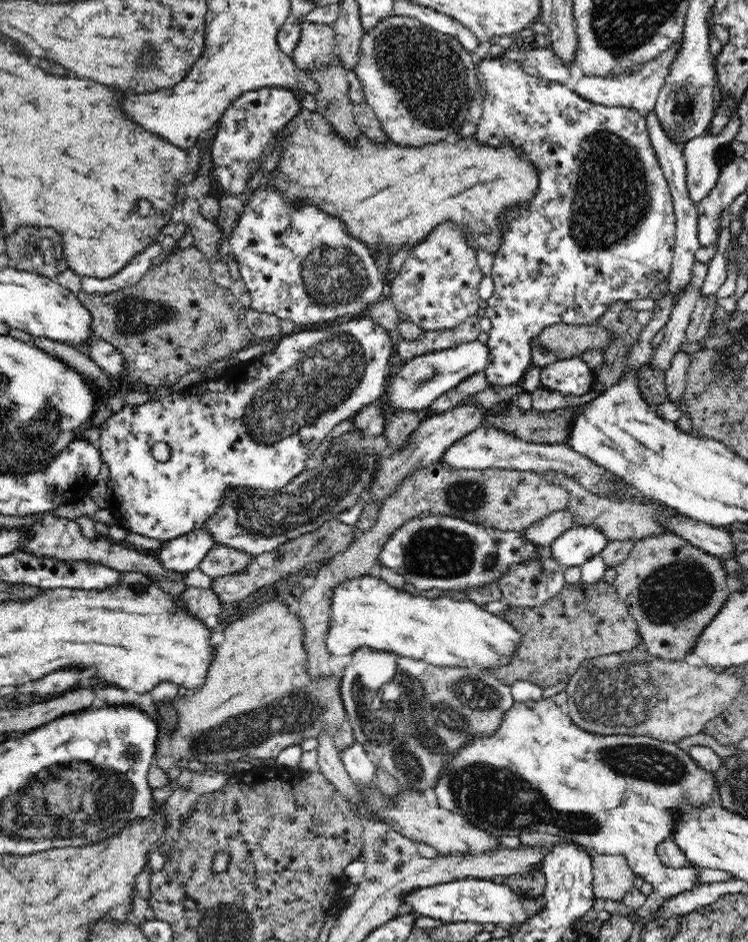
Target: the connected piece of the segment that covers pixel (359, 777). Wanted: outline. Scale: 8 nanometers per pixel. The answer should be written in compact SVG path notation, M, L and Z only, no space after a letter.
M355 742L354 746L346 748L346 750L339 755L344 768L356 784L366 785L366 787L374 785L374 787L376 787L376 763L369 758L362 745Z

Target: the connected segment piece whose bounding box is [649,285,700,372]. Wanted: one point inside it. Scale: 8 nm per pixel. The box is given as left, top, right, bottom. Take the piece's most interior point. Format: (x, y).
(674, 331)

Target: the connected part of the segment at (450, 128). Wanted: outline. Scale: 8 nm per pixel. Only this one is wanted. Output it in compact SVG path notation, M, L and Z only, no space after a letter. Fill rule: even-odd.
M394 14L364 32L360 44L360 60L352 75L362 83L364 100L374 109L390 140L408 146L434 144L436 140L448 138L464 124L469 104L474 100L478 74L470 52L456 37L438 32L418 19Z

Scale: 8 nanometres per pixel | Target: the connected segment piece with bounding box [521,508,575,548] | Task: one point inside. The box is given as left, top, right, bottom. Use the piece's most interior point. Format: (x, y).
(542, 533)

